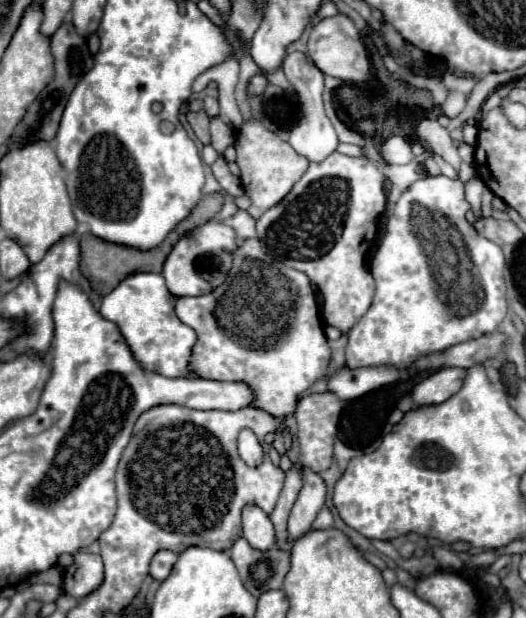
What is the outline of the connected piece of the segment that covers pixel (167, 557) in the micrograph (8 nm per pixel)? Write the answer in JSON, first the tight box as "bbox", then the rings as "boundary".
{"bbox":[151,551,177,581],"boundary":[[[171,551],[155,553],[155,557],[151,561],[151,577],[157,579],[157,581],[163,581],[171,573],[175,561],[177,561],[177,555],[171,553]]]}

